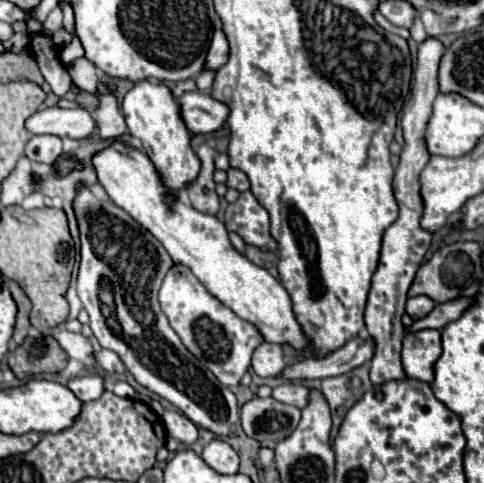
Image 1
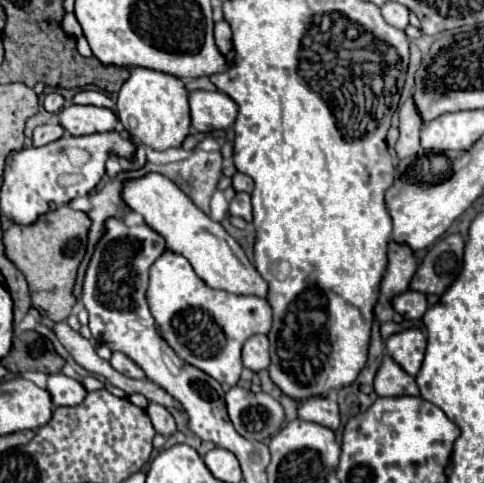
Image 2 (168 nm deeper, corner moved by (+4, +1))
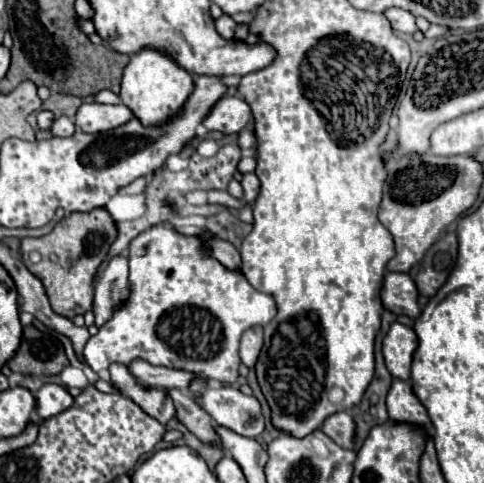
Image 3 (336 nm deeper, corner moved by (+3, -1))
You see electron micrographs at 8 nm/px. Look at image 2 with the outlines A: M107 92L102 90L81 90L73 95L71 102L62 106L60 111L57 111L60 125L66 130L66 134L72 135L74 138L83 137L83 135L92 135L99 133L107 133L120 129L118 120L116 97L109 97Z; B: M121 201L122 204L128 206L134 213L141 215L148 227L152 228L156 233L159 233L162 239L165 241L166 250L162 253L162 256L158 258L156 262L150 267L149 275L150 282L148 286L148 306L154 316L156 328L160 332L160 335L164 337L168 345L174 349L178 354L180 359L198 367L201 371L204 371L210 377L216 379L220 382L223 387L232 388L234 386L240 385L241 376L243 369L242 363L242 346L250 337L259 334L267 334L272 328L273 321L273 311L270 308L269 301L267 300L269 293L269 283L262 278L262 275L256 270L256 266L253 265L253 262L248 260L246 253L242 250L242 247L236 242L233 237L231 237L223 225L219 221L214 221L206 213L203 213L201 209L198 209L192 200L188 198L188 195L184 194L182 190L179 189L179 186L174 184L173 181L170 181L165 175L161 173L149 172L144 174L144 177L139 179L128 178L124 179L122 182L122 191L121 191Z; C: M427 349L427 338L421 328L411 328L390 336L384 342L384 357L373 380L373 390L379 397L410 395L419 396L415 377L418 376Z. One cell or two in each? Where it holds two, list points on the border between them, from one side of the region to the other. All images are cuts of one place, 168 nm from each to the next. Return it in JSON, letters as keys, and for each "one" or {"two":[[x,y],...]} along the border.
{"A":{"two":[[70,103],[106,107],[115,113]]},"B":{"two":[[166,250],[180,254],[211,288],[263,297],[266,300]]},"C":{"two":[[384,352],[399,364],[414,377]]}}

